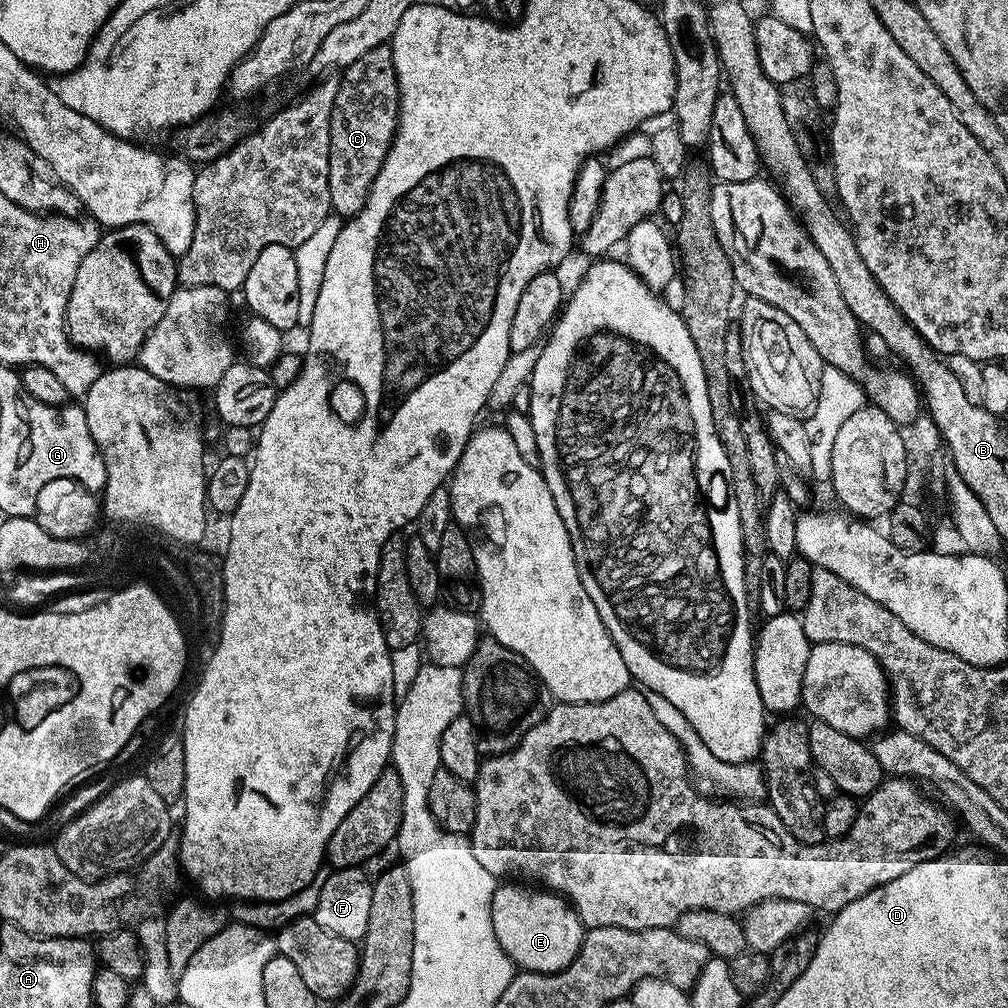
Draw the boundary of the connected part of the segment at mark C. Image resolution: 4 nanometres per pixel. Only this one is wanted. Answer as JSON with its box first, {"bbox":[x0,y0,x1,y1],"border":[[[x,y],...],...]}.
{"bbox":[330,43,400,218],"border":[[[391,43],[382,46],[374,46],[367,54],[362,54],[354,62],[350,62],[348,68],[343,69],[338,76],[338,94],[334,94],[334,110],[330,110],[330,206],[332,212],[341,218],[357,216],[363,210],[366,198],[374,186],[374,178],[378,178],[378,170],[382,170],[382,162],[386,162],[386,154],[392,145],[392,139],[396,136],[396,124],[400,120],[400,87],[398,86],[398,74],[394,70],[394,54]]]}

